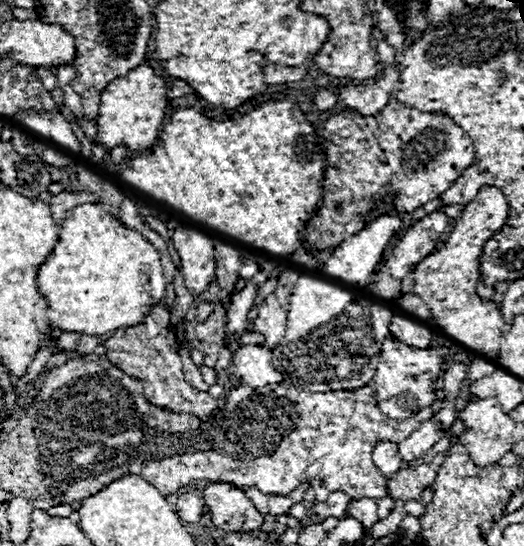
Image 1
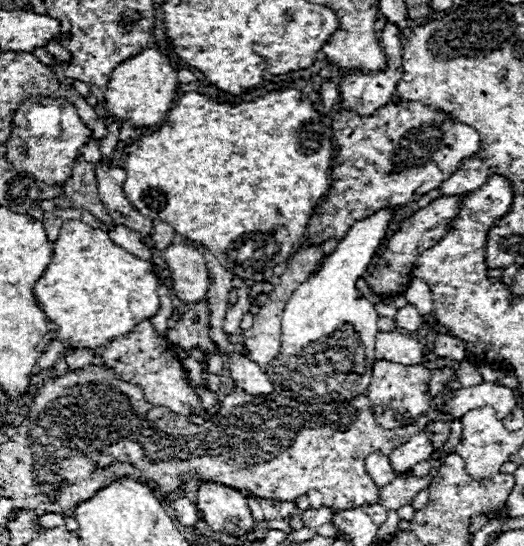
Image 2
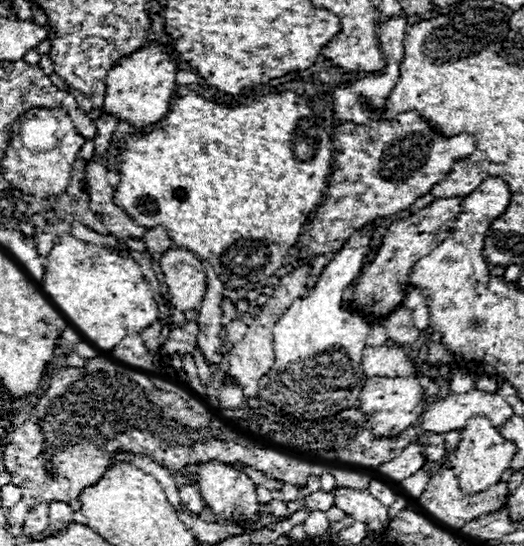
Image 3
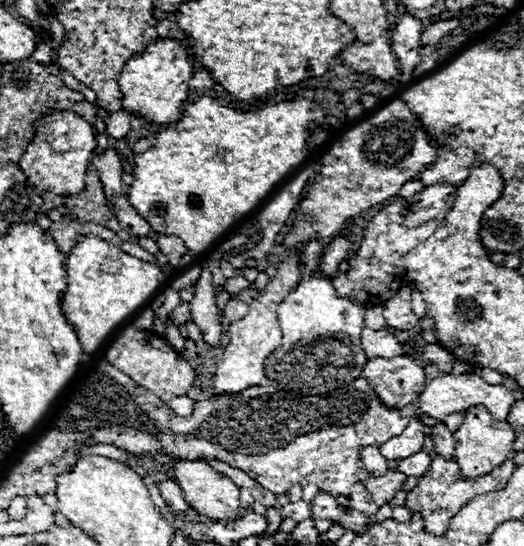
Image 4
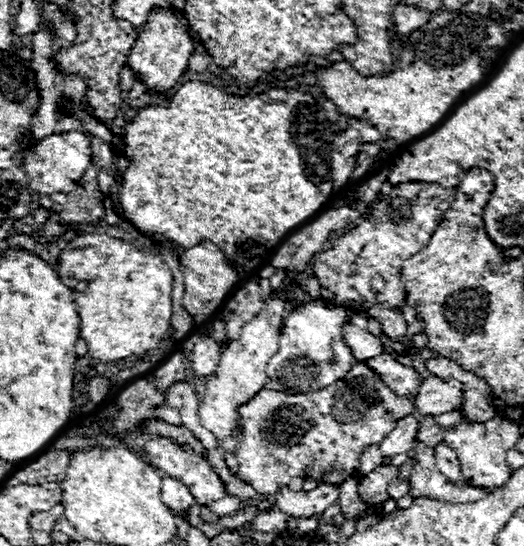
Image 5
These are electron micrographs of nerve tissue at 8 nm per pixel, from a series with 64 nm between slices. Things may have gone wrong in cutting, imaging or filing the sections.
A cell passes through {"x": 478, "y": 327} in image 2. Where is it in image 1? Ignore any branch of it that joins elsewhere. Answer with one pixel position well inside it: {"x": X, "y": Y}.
{"x": 448, "y": 279}

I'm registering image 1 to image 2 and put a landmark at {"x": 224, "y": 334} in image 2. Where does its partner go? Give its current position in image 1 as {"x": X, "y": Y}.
{"x": 229, "y": 324}

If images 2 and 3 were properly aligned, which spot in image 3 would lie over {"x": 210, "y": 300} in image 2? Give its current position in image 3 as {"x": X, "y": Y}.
{"x": 204, "y": 309}

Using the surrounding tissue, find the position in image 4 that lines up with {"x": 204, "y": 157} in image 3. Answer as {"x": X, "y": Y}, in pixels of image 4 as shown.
{"x": 219, "y": 165}

